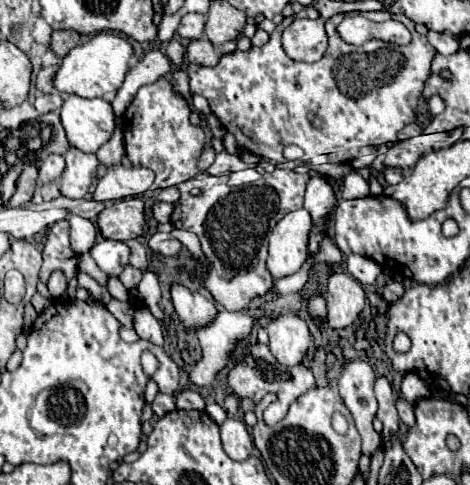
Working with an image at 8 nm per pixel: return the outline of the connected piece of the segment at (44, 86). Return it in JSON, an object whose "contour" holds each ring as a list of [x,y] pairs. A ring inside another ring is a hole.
{"contour":[[[47,66],[47,68],[41,68],[39,74],[37,74],[37,90],[47,94],[47,92],[53,92],[53,78],[55,78],[55,72],[57,72],[57,66]]]}

